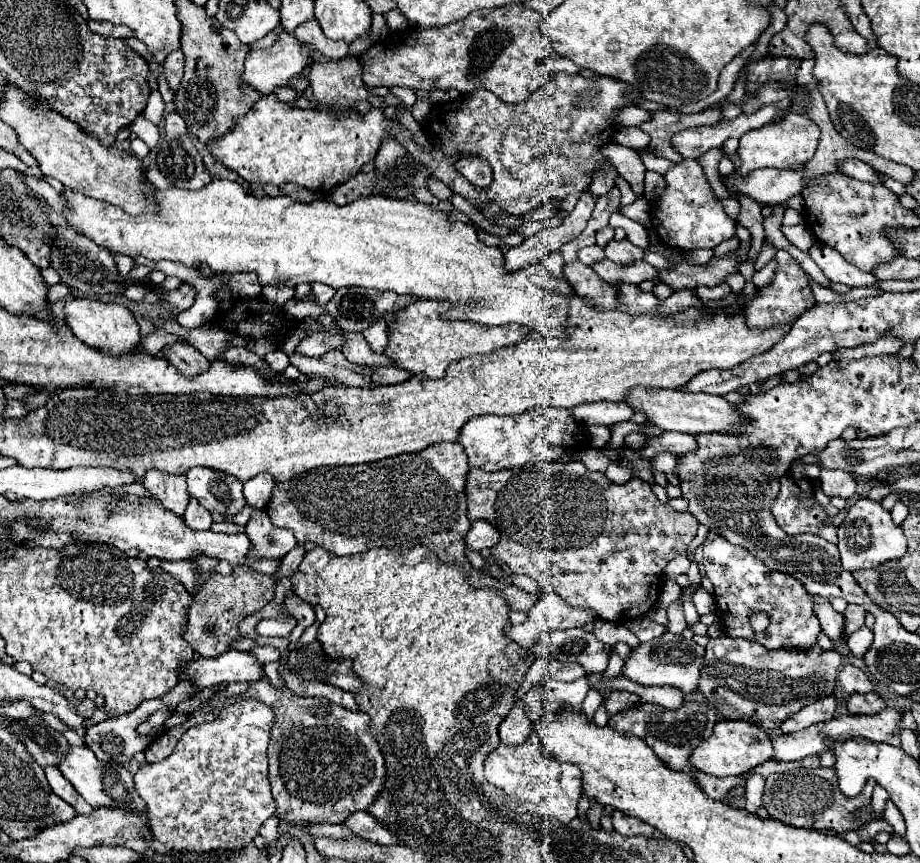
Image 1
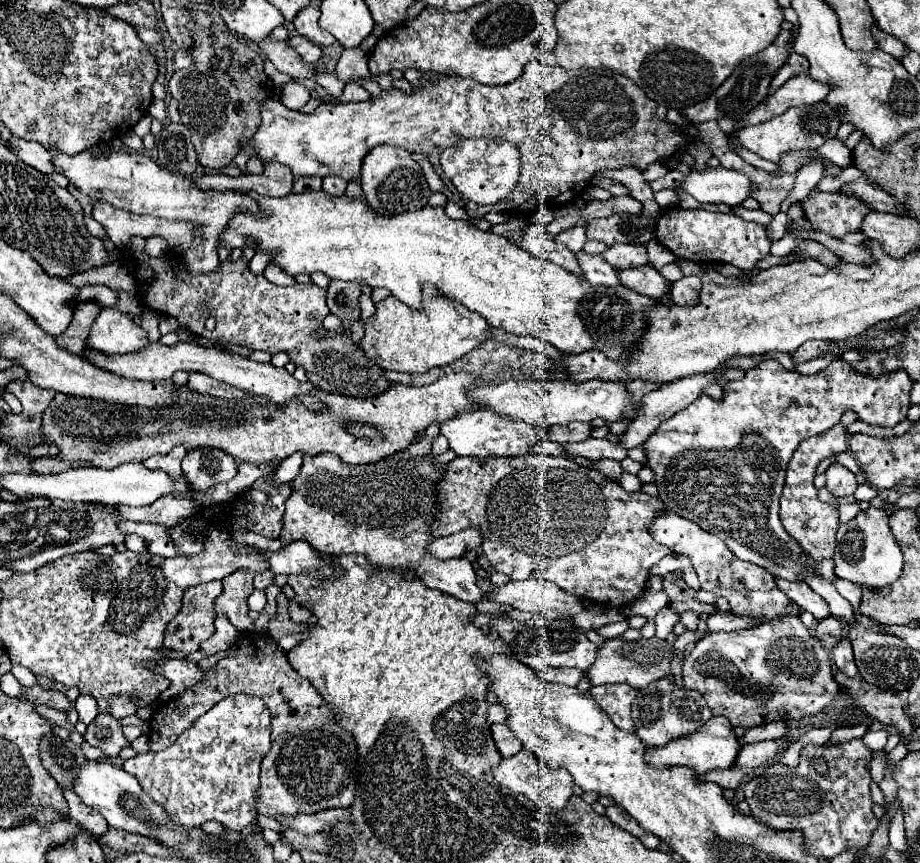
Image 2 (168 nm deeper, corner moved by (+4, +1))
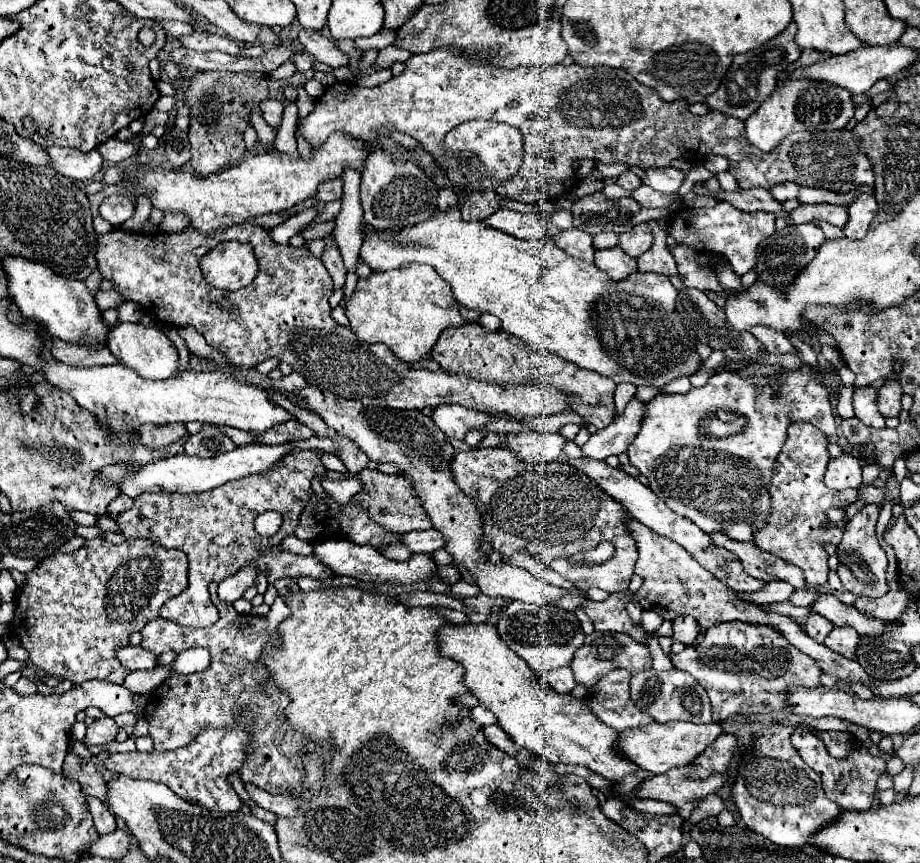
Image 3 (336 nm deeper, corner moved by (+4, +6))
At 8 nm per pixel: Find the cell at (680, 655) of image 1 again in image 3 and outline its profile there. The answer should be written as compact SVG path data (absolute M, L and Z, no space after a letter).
M590 633L586 635L582 647L578 647L578 651L574 653L574 659L570 663L572 671L574 671L574 679L578 685L590 689L592 685L596 685L602 677L606 677L612 669L624 667L630 673L638 673L644 669L652 667L652 659L650 659L650 651L646 645L642 643L634 643L634 639L630 639L628 635L622 633Z

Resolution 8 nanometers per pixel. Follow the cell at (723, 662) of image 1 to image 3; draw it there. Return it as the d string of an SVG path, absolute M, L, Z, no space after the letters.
M722 623L714 625L704 633L702 643L686 647L682 653L668 655L676 669L688 671L708 693L712 701L712 717L714 721L724 721L730 715L756 715L756 713L772 713L782 709L782 687L790 687L790 683L802 683L804 687L814 687L820 683L820 667L808 655L802 655L796 647L790 647L778 631L770 631L770 627L750 627L748 623Z

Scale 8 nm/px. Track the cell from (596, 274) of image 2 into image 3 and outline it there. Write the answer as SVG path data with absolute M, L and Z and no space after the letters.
M562 229L558 237L552 239L554 245L558 245L562 251L566 251L572 257L580 257L588 263L594 261L594 247L592 237L578 229Z

